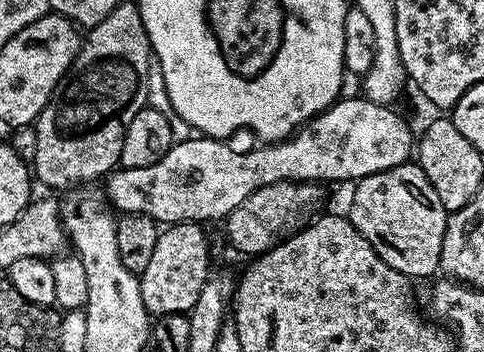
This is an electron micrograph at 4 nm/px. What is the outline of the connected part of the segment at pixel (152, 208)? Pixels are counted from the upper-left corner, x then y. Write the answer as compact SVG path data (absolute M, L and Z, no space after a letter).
M356 94L352 100L340 98L328 106L323 112L308 120L298 132L286 140L263 142L260 148L251 148L248 152L238 152L230 148L223 138L212 138L200 135L172 144L169 154L161 158L161 162L153 162L153 166L140 168L120 167L106 177L105 196L110 207L116 213L145 214L160 225L185 224L188 222L222 221L230 212L237 210L253 190L261 190L261 186L273 186L273 182L282 180L306 180L308 182L328 182L327 180L351 180L358 182L369 174L377 174L381 170L389 170L393 166L408 163L413 156L413 136L411 128L395 113L394 107L377 102L369 102L362 95Z

